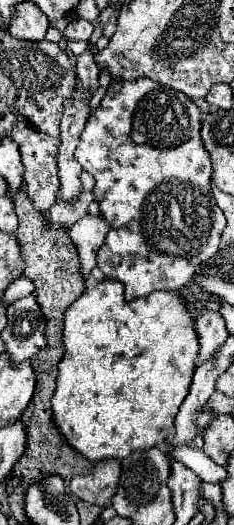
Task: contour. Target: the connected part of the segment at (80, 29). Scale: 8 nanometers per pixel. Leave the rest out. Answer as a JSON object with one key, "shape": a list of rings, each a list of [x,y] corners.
{"shape":[[[76,19],[76,21],[70,21],[64,29],[64,37],[70,39],[70,41],[88,41],[90,35],[94,31],[94,25],[92,21],[86,21],[86,19]]]}

